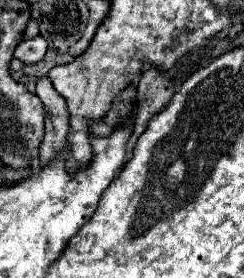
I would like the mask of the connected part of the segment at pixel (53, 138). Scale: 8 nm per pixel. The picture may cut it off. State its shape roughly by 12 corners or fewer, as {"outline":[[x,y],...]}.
{"outline":[[47,77],[37,81],[45,105],[41,165],[67,145],[69,113],[65,99]]}

